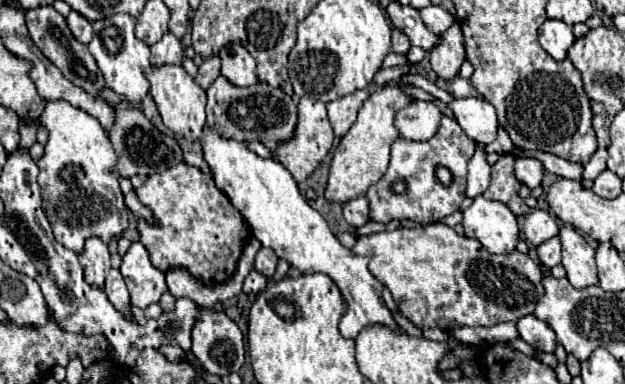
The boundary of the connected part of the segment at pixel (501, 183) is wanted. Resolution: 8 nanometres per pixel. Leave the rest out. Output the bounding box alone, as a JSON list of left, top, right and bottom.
[483,153,529,215]

